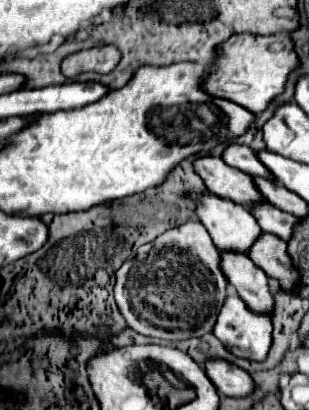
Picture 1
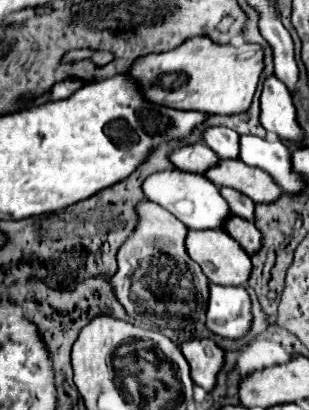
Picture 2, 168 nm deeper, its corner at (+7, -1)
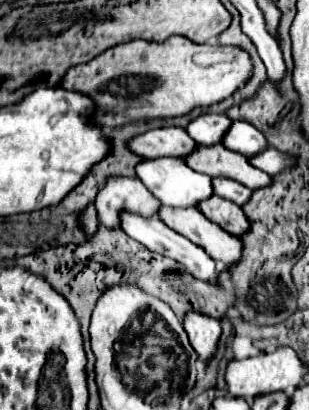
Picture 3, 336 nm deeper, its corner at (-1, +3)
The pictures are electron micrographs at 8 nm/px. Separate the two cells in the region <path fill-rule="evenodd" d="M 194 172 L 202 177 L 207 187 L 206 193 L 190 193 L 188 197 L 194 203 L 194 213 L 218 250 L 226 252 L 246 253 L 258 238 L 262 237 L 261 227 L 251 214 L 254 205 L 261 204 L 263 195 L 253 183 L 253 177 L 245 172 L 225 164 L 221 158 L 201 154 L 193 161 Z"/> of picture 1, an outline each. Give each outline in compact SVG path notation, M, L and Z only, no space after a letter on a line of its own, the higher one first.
M201 154L201 157L193 161L193 167L194 172L202 177L208 192L248 206L248 209L264 201L263 195L253 183L252 176L228 166L219 157Z
M208 191L206 193L190 193L188 197L194 203L194 213L197 215L198 222L205 226L218 250L246 253L251 249L251 245L254 245L254 242L262 237L261 227L248 206L228 201Z

